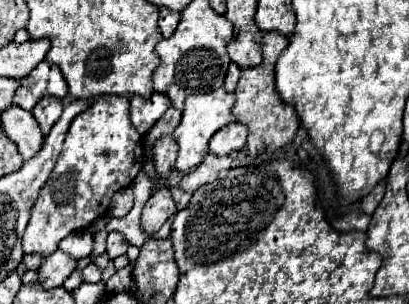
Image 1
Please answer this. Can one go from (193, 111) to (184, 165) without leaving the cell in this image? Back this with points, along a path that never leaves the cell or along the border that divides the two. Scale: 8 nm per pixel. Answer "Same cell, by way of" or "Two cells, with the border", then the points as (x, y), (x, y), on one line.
Same cell, by way of (185, 158)

